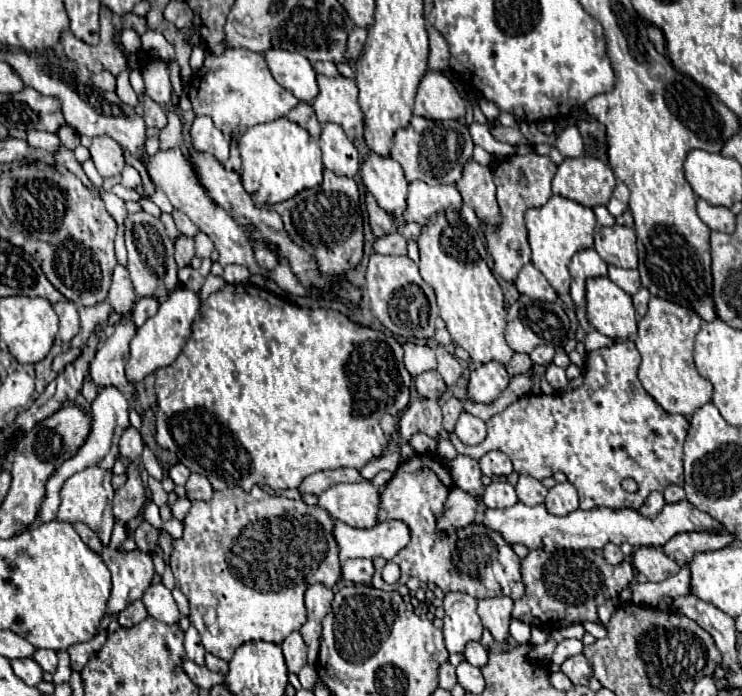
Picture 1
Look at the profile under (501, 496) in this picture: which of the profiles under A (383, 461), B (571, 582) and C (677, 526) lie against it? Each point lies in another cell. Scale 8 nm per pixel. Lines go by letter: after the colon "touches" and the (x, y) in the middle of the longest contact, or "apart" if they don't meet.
A: apart
B: apart
C: touches (500, 508)

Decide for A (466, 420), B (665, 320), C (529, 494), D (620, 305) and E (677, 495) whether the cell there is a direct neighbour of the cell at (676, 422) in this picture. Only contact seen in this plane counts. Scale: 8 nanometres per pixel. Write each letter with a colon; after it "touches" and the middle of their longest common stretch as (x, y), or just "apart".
A: touches (474, 444)
B: touches (647, 391)
C: touches (531, 476)
D: touches (624, 338)
E: touches (672, 484)

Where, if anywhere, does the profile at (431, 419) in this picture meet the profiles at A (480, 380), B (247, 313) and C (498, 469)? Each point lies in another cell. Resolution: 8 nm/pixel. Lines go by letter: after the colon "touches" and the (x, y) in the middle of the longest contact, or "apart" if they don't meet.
A: apart
B: touches (404, 410)
C: apart

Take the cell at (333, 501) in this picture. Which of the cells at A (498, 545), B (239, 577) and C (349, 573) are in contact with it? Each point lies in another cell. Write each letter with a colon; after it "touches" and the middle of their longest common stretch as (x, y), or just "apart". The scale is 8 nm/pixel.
A: touches (379, 506)
B: touches (326, 511)
C: apart

